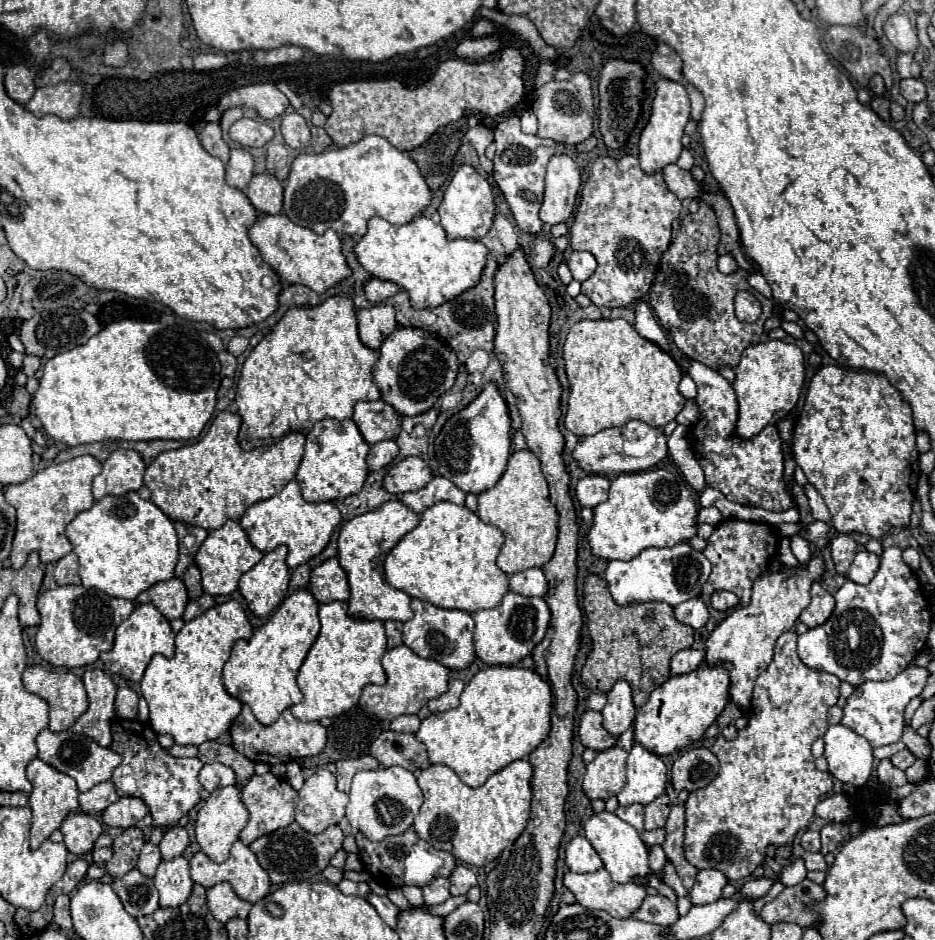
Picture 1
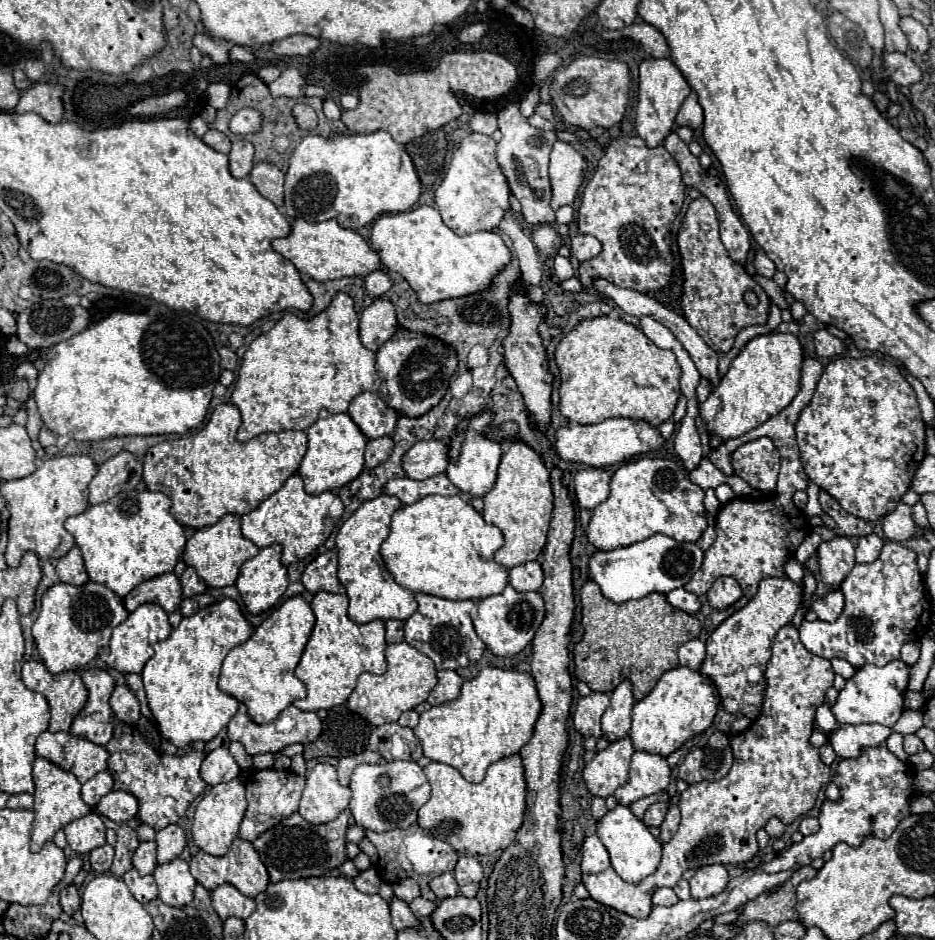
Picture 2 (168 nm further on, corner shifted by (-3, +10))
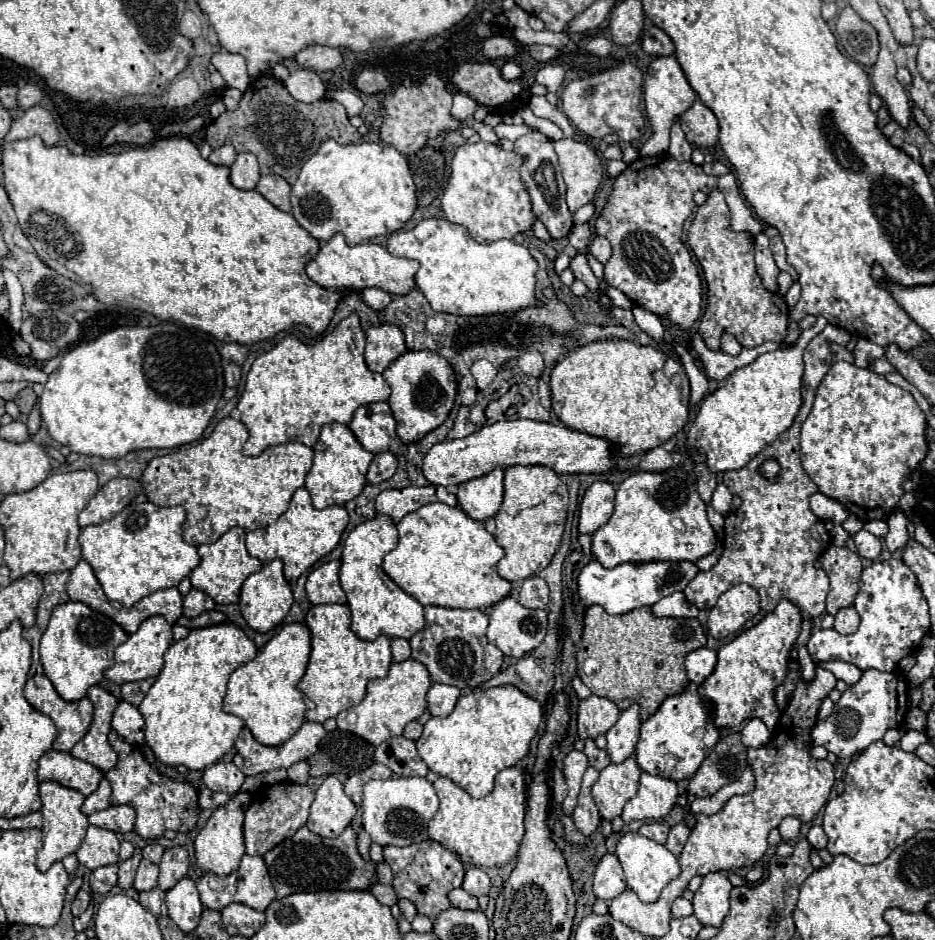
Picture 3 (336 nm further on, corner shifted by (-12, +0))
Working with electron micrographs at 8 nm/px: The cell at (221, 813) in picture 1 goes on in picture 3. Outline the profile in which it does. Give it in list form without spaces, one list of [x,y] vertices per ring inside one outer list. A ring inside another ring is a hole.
[[[237,793],[229,803],[221,805],[211,819],[207,821],[207,825],[199,831],[197,839],[195,839],[195,861],[199,865],[199,869],[203,873],[215,873],[219,877],[225,877],[229,873],[233,873],[239,867],[239,861],[245,853],[245,843],[243,843],[243,815],[245,809],[251,803],[251,795],[249,793]]]

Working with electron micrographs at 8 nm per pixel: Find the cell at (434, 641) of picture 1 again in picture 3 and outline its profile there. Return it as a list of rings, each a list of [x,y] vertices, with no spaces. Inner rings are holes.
[[[429,605],[425,607],[425,627],[411,639],[411,659],[425,665],[433,683],[445,683],[457,689],[481,687],[483,683],[493,679],[503,665],[503,653],[495,645],[489,645],[485,633],[487,633],[487,615],[481,609],[447,609]]]

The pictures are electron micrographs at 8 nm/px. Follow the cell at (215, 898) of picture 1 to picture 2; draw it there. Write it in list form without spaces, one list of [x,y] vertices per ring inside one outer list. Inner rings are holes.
[[[228,883],[212,891],[212,907],[216,909],[220,919],[226,919],[226,917],[248,919],[250,913],[256,909],[254,899],[242,895],[234,885],[228,885]]]

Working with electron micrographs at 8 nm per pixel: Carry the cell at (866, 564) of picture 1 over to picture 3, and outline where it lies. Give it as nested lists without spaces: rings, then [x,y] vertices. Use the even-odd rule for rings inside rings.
[[[861,529],[853,537],[853,541],[855,541],[855,547],[857,547],[861,557],[865,557],[865,559],[877,559],[879,557],[879,553],[881,553],[881,539],[879,537],[875,537],[869,531]]]

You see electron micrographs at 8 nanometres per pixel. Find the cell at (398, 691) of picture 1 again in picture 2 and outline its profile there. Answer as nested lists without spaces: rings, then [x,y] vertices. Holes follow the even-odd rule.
[[[406,641],[388,645],[388,649],[386,649],[386,661],[388,661],[388,671],[384,675],[362,673],[358,677],[356,689],[352,691],[352,695],[348,699],[348,707],[354,713],[362,715],[374,727],[398,721],[398,717],[404,711],[414,709],[416,705],[420,705],[422,701],[426,701],[428,695],[430,695],[430,691],[438,683],[434,661],[428,655],[420,653],[418,649],[410,647]]]

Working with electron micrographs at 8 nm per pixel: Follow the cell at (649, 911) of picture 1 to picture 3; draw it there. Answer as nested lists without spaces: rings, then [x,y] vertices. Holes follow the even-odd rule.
[[[677,897],[673,901],[673,917],[689,917],[693,915],[693,905],[685,897]]]

